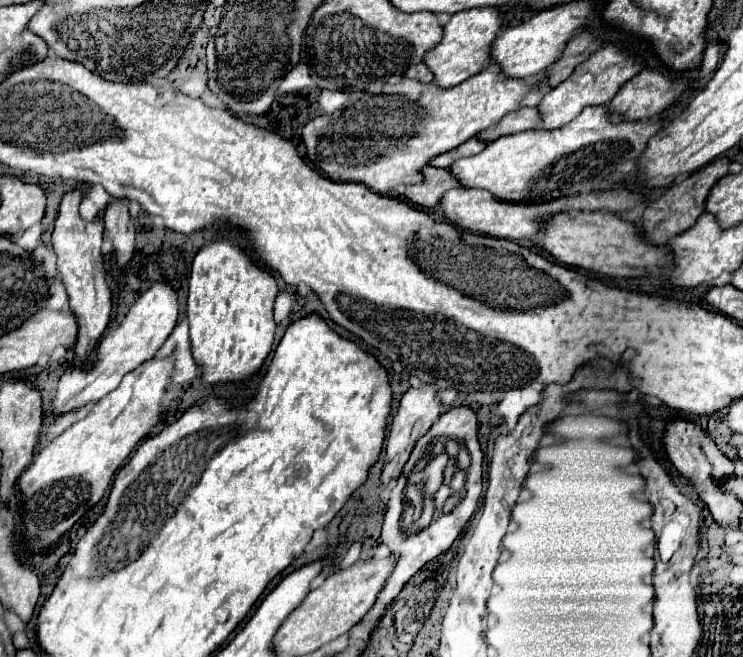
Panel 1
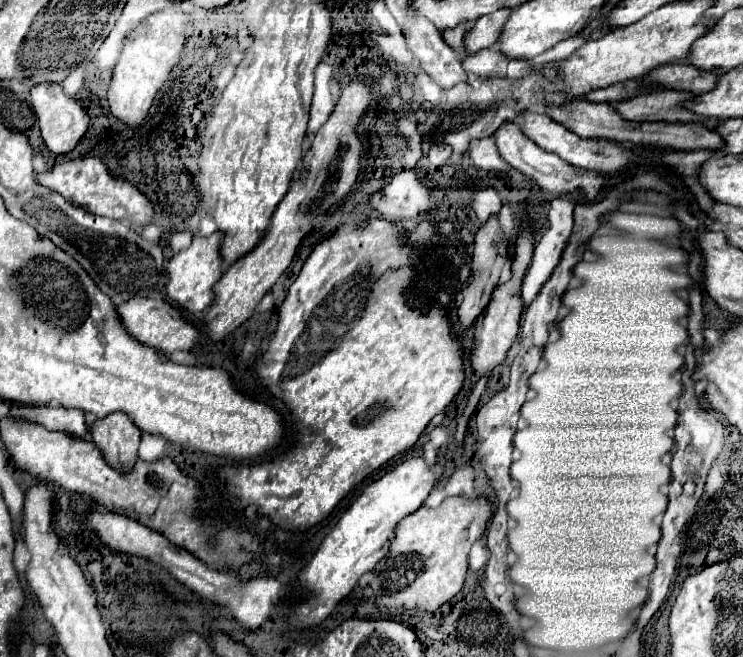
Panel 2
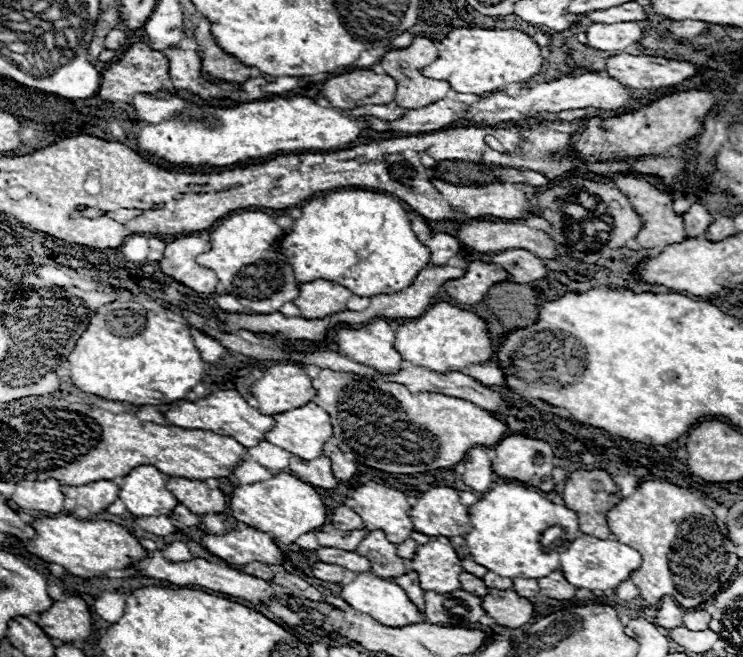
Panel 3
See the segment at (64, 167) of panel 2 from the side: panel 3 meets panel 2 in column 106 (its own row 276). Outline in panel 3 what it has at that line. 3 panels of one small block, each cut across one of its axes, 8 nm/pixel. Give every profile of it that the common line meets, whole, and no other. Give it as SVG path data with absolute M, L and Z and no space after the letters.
M182 236L166 246L164 258L160 260L160 270L166 276L186 284L194 292L212 294L218 284L216 272L196 262L196 256L208 252L208 248L210 248L210 242L198 236Z

